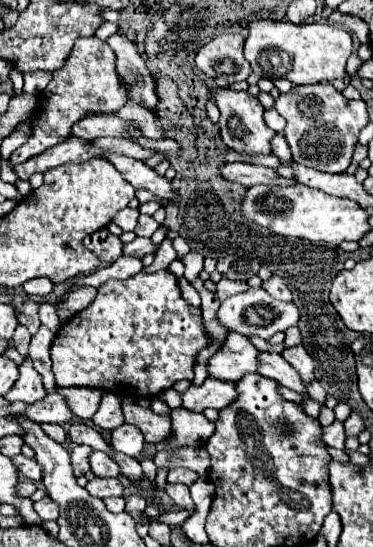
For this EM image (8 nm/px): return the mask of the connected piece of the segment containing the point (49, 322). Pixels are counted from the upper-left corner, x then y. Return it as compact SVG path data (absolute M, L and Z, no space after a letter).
M37 303L39 305L39 317L41 317L41 323L47 325L51 331L57 329L59 325L59 315L57 315L57 309L49 303Z

